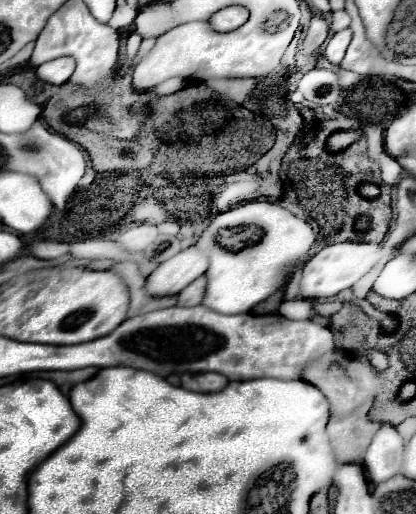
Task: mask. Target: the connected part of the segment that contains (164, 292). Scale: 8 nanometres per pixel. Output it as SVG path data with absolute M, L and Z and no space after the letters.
M189 246L187 250L159 264L147 276L147 294L149 296L177 296L193 280L203 276L205 270L207 270L207 256L195 246Z

